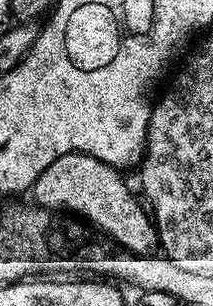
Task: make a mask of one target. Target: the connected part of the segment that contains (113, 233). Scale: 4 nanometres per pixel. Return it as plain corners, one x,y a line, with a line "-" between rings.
71,152
50,162
50,166
38,174
32,183
30,196
45,209
69,208
72,211
69,213
83,218
97,233
103,234
125,252
136,252
140,256
155,253
158,248
156,225
145,205
138,196
136,201
135,194
120,176
123,175
117,169
90,154

